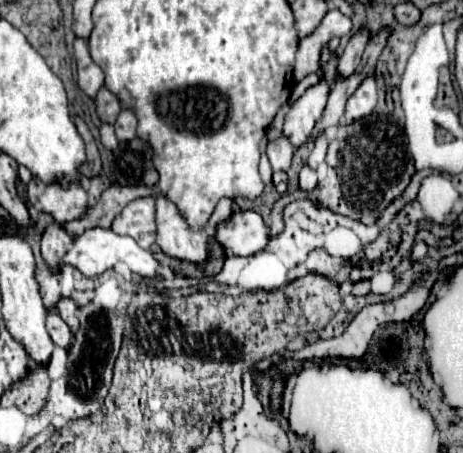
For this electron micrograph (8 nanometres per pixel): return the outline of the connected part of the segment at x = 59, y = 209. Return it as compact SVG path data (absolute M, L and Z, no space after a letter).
M37 177L27 187L27 197L37 211L51 215L57 223L67 223L79 219L87 213L87 193L81 183L73 183L69 189L55 185L45 185Z

